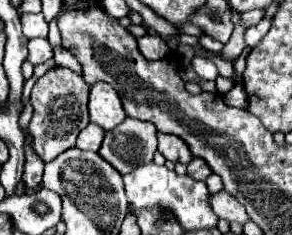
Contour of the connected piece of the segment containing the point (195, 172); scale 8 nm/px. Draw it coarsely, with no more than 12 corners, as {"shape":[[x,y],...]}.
{"shape":[[202,157],[188,163],[188,175],[204,181],[212,171]]}

